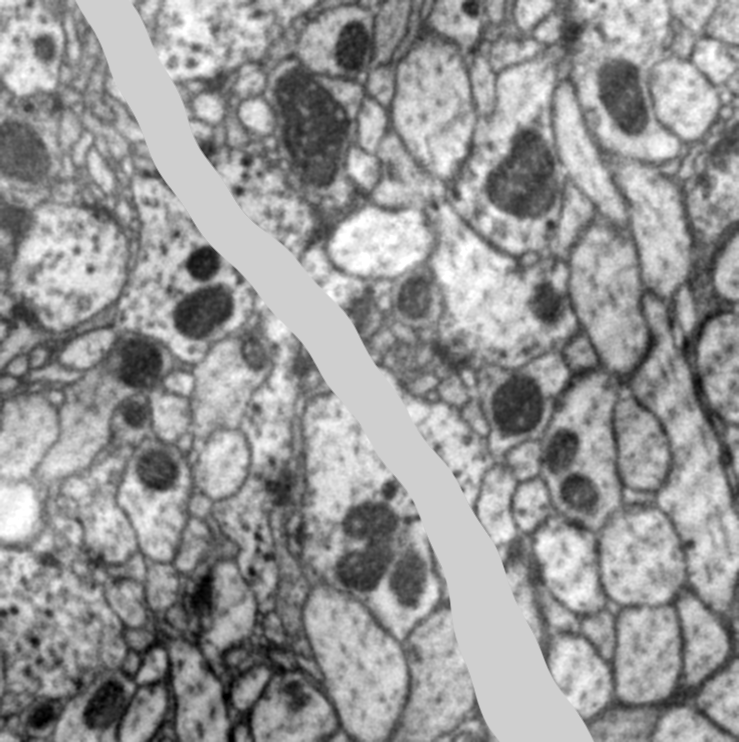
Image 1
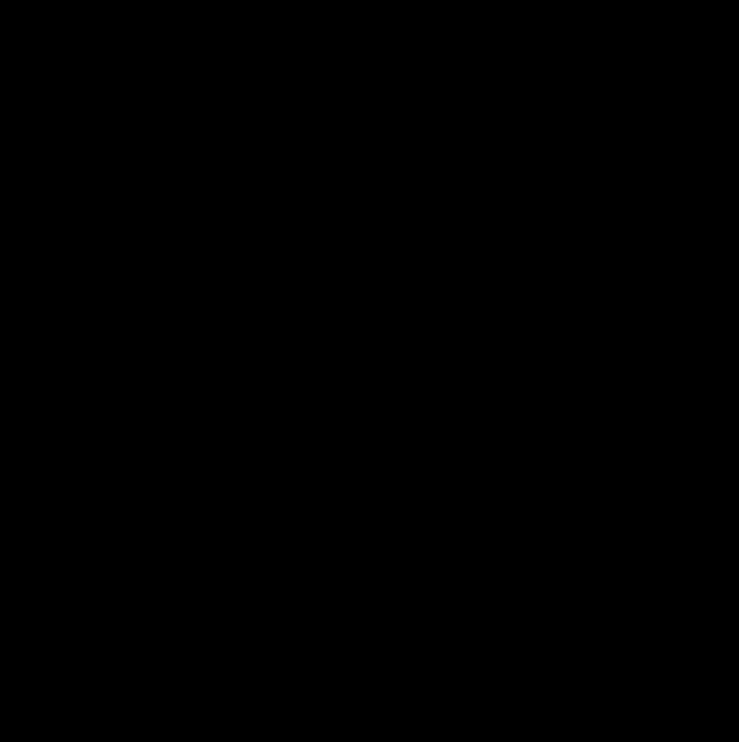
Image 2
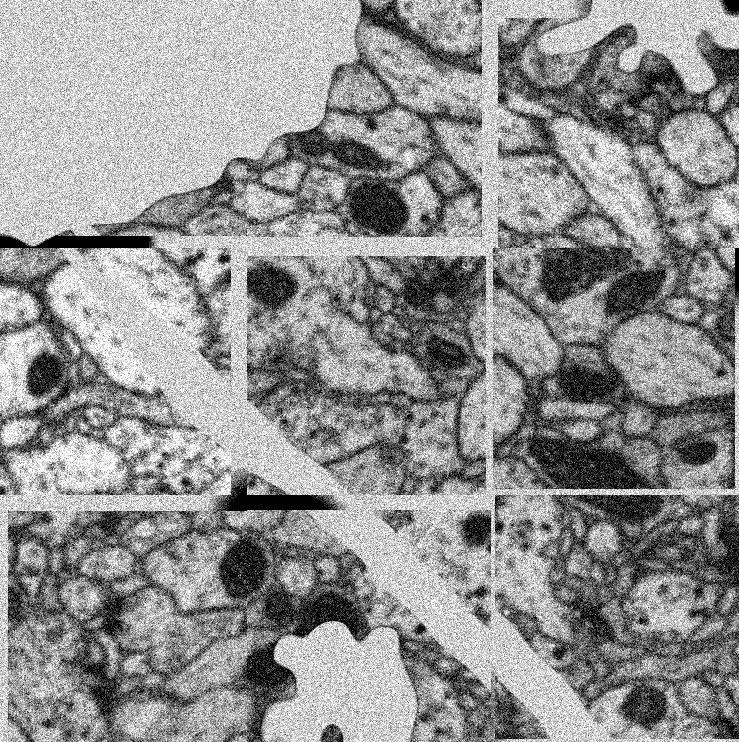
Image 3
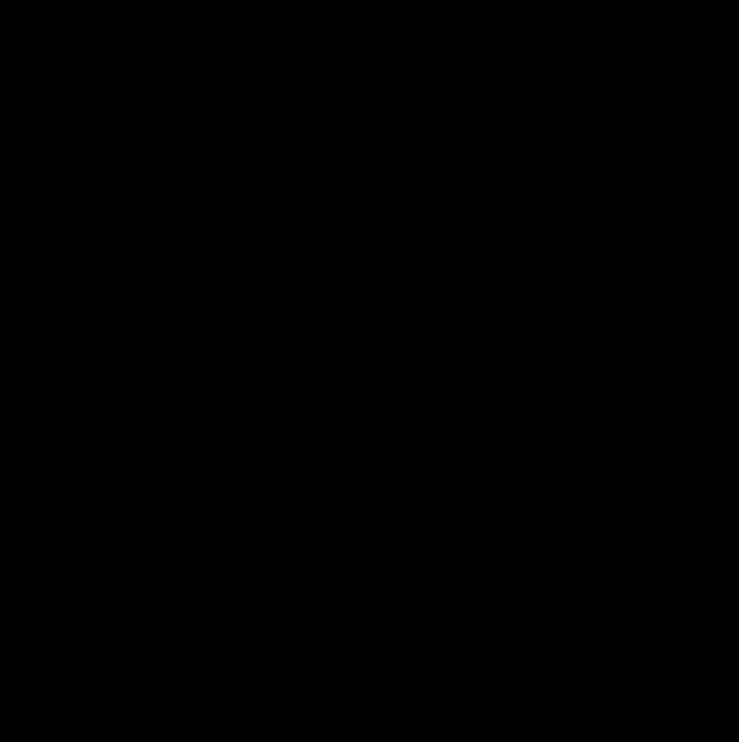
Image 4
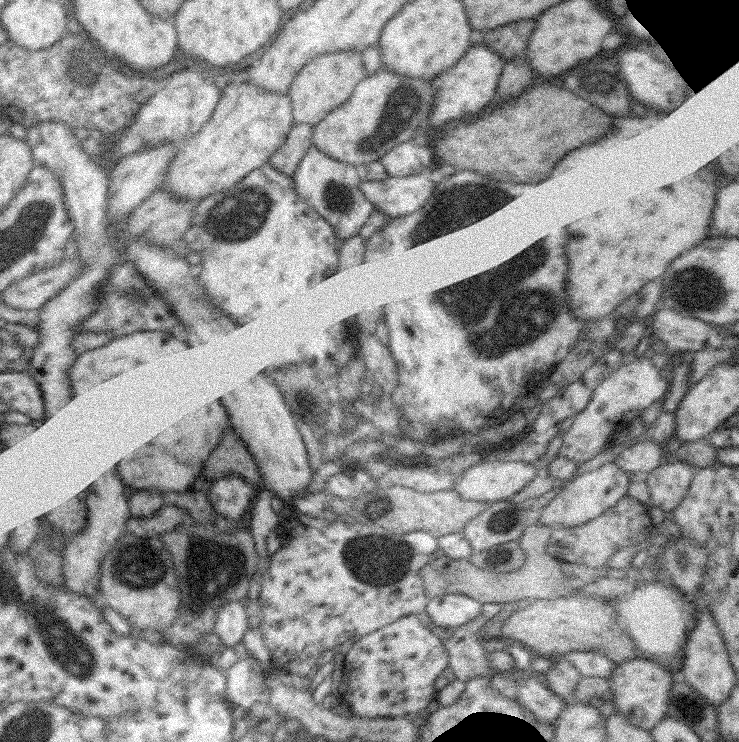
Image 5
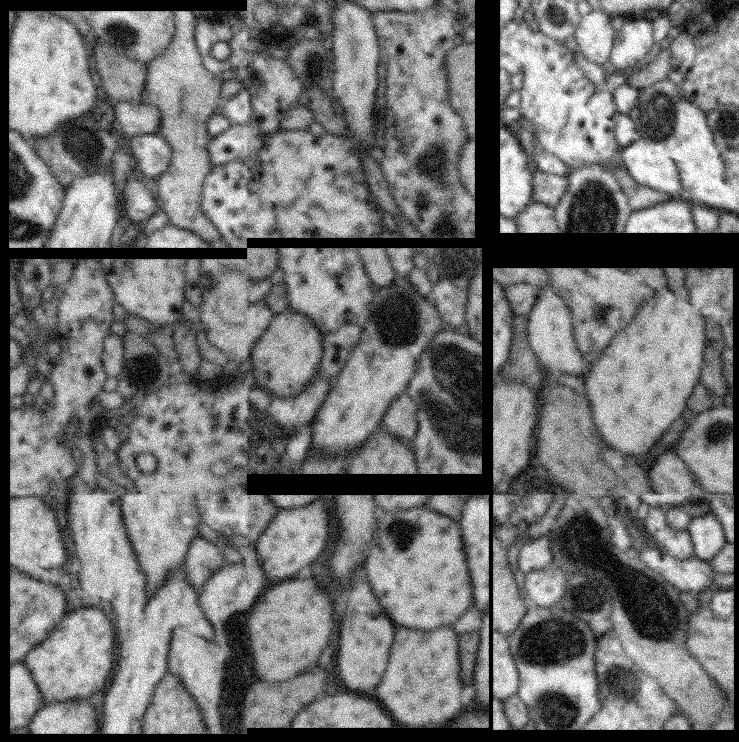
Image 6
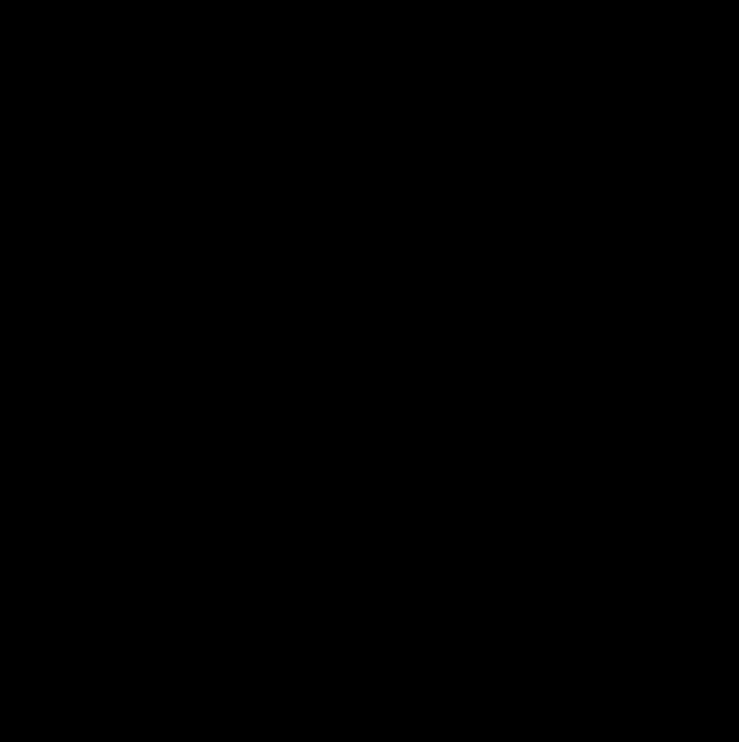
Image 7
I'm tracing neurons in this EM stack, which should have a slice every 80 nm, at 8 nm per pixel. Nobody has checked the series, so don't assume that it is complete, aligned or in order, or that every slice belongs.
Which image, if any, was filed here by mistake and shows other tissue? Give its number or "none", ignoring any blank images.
none

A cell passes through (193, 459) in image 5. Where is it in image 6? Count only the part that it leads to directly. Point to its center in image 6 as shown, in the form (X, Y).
(44, 79)

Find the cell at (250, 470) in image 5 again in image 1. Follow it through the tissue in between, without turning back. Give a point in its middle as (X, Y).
(403, 184)

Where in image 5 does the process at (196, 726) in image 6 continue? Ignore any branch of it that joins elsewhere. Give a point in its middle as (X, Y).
(326, 84)

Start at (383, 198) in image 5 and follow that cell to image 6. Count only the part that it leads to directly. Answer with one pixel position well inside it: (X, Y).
(550, 327)

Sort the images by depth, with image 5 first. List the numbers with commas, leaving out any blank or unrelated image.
5, 1, 3, 6

